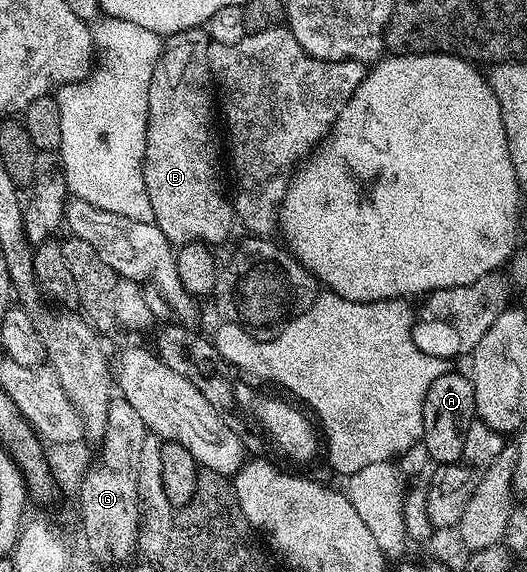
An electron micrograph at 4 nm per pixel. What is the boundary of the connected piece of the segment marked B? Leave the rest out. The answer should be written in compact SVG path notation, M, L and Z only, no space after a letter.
M198 27L167 36L158 65L154 65L154 77L150 81L144 180L154 211L153 222L174 245L197 241L220 245L229 240L227 238L236 226L235 206L231 198L226 197L226 191L220 184L220 171L216 168L216 135L212 132L214 80L208 67L209 46L207 30Z

